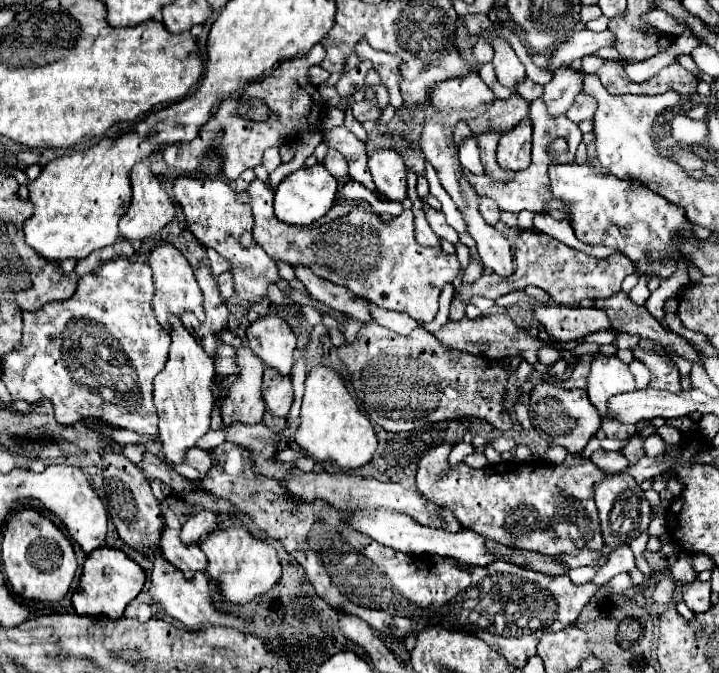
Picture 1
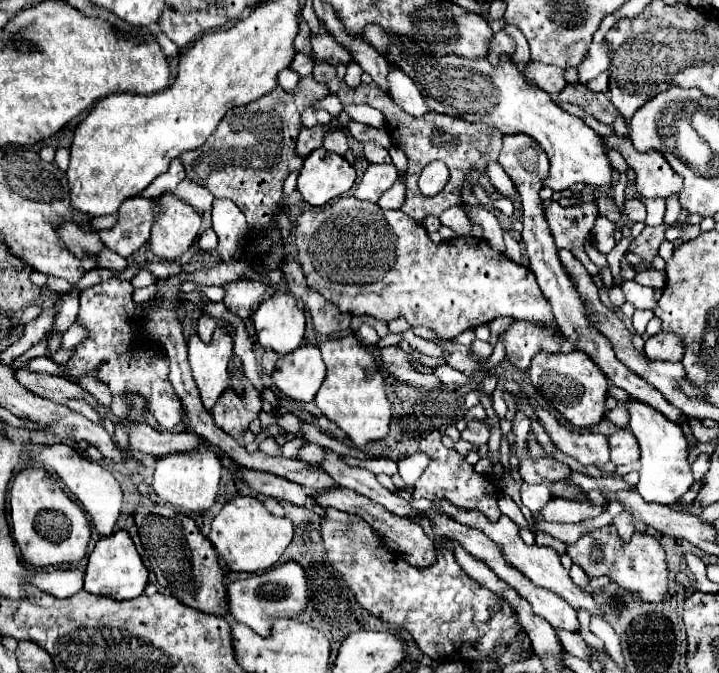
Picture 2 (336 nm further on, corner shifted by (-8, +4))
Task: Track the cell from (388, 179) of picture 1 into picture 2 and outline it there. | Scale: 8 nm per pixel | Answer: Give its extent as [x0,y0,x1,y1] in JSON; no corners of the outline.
[355,165,397,203]

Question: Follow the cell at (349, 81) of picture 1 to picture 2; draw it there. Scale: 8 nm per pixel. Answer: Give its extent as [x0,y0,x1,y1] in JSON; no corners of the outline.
[181,77,329,233]

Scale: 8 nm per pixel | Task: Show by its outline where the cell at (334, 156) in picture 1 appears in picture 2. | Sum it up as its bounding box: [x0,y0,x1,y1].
[325,129,349,155]

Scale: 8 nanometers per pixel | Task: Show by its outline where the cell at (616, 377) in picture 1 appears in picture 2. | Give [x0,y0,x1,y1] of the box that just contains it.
[623,397,693,505]

